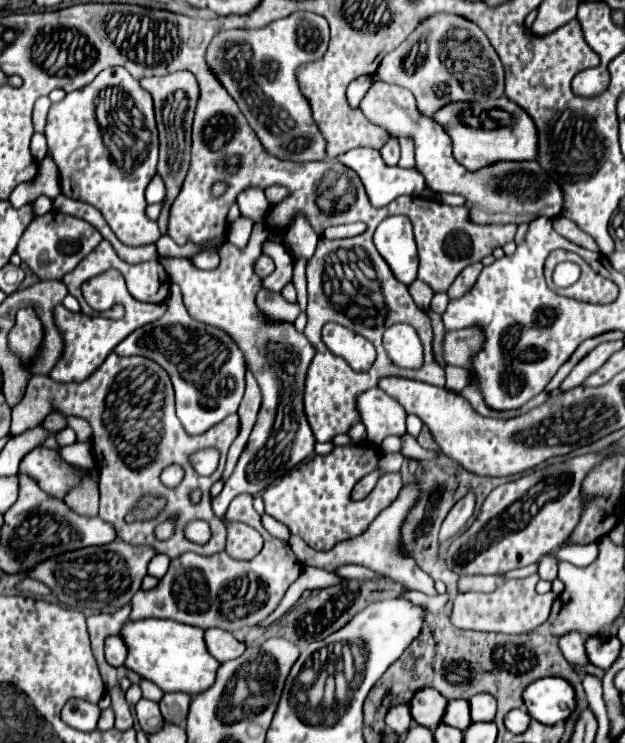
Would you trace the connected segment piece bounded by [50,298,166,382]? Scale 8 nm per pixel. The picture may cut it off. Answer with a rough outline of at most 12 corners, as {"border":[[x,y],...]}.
{"border":[[130,298],[110,320],[54,308],[64,350],[50,378],[82,382],[162,304]]}

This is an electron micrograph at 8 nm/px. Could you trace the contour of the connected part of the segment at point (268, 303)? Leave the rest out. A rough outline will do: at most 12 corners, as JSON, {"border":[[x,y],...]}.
{"border":[[270,292],[256,296],[258,310],[272,322],[294,322],[298,304]]}

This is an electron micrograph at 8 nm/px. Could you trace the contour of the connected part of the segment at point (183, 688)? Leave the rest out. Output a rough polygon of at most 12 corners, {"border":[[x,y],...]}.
{"border":[[128,620],[122,666],[162,692],[194,696],[218,662],[204,630]]}

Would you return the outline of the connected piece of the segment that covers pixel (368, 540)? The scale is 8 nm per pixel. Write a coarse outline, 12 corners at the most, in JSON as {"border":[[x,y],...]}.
{"border":[[418,486],[378,514],[370,528],[330,552],[292,536],[304,566],[334,572],[360,564],[410,590],[436,596],[434,580],[398,546]]}

